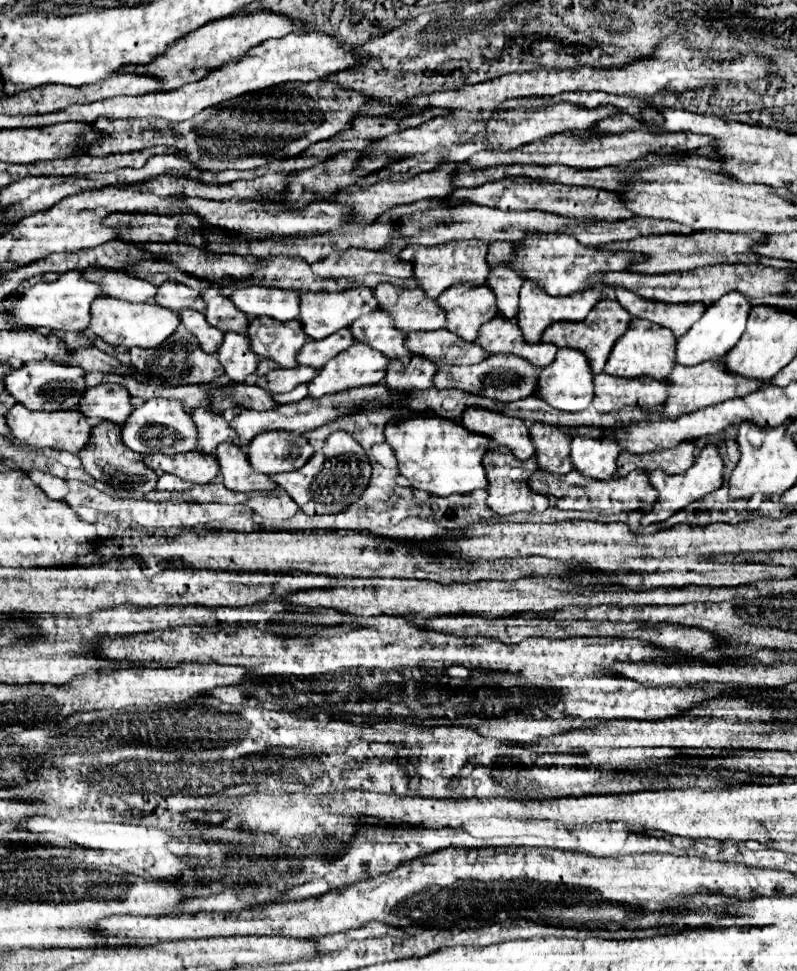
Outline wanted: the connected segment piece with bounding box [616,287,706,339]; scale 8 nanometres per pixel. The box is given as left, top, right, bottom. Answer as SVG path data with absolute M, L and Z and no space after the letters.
M618 287L616 289L616 301L632 313L632 317L648 319L652 323L658 323L674 333L674 337L682 337L704 313L704 303L656 303L646 301L638 295L634 295L628 289Z

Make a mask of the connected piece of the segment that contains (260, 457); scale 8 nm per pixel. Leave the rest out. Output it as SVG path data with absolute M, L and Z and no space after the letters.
M288 431L260 433L250 441L246 451L254 471L264 475L300 469L312 457L312 453L314 449L302 435Z

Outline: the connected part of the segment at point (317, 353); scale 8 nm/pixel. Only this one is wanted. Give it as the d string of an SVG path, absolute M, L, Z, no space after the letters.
M340 329L332 333L332 337L326 337L324 341L306 341L304 349L296 355L298 365L320 369L320 365L326 365L332 357L342 353L354 343L350 329Z

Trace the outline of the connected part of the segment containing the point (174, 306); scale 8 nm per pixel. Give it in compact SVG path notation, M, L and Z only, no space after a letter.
M168 281L168 283L160 285L154 301L160 307L172 309L174 313L178 313L180 309L194 309L194 311L204 311L206 309L198 291L194 291L194 289L190 289L182 283L176 283L176 281Z

